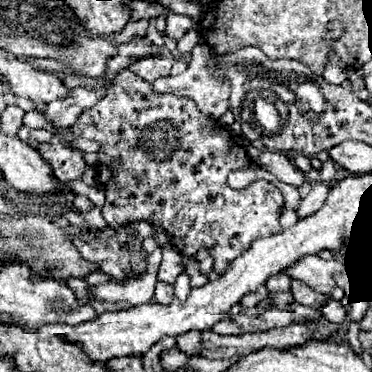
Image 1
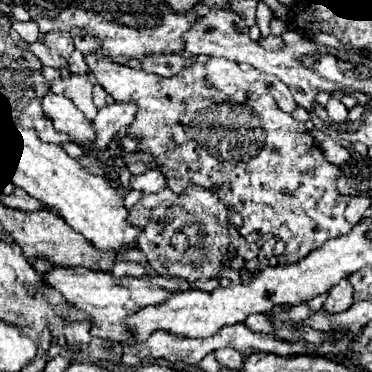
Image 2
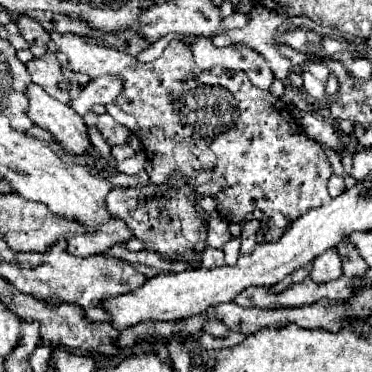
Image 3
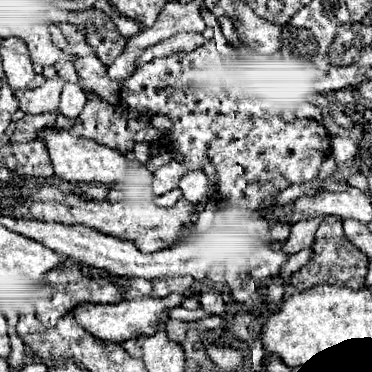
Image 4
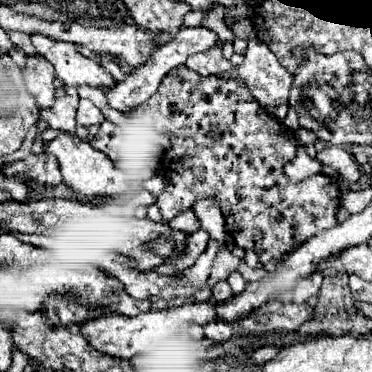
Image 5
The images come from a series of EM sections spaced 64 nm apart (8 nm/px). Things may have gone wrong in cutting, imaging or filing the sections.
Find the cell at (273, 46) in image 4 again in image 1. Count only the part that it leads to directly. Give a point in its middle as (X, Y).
(207, 87)

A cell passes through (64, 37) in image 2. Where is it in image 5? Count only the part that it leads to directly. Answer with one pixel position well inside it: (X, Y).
(21, 41)

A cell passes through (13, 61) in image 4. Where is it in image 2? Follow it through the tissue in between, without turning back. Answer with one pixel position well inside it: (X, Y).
(76, 87)

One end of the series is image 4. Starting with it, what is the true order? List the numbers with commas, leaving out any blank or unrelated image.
4, 5, 1, 3, 2

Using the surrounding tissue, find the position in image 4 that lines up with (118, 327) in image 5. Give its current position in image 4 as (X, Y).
(115, 309)

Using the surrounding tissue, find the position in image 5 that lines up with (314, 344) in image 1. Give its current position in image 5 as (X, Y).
(342, 339)

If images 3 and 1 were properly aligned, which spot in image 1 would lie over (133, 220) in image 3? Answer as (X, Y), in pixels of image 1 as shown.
(85, 250)

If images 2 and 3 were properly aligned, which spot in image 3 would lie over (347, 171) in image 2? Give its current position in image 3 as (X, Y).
(327, 142)

